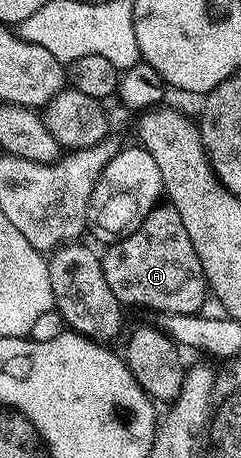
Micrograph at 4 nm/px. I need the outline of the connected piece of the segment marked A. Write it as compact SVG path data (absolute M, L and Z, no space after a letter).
M171 203L157 204L146 219L128 237L113 241L103 250L104 274L110 291L119 299L121 306L145 305L157 309L160 315L183 313L196 315L204 305L204 296L209 296L208 279L202 271L198 251L186 235L182 215Z

